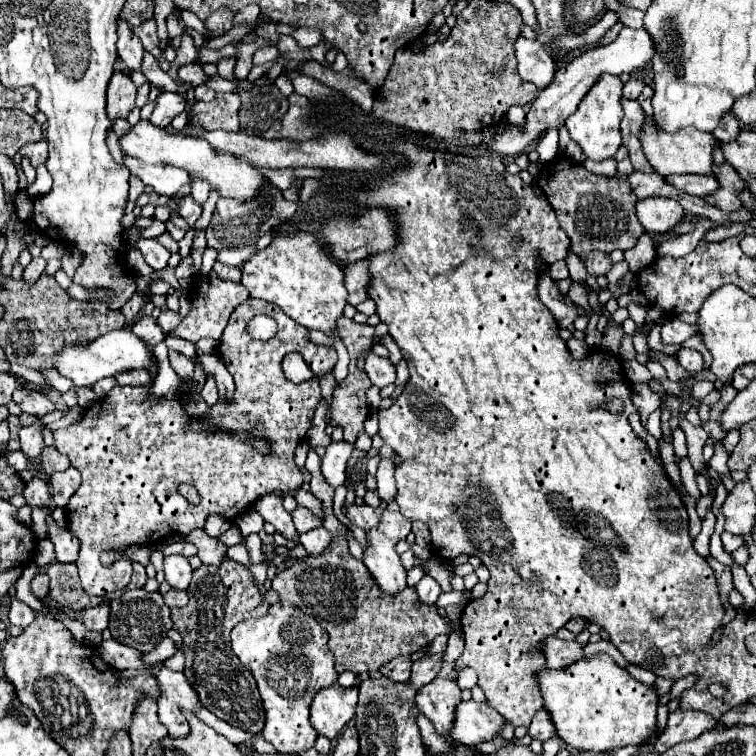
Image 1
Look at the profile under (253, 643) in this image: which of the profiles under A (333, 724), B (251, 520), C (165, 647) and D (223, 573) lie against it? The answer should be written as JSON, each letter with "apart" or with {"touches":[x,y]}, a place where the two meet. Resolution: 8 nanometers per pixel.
{"A":{"touches":[310,705]},"B":"apart","C":"apart","D":{"touches":[246,668]}}

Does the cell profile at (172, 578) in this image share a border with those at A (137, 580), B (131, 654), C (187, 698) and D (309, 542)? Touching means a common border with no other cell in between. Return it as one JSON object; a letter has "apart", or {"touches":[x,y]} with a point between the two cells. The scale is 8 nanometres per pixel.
{"A":"apart","B":"apart","C":"apart","D":"apart"}

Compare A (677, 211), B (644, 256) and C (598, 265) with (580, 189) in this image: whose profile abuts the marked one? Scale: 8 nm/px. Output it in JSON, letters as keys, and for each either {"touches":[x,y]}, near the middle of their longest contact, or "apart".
{"A":{"touches":[638,217]},"B":{"touches":[636,242]},"C":{"touches":[596,250]}}

